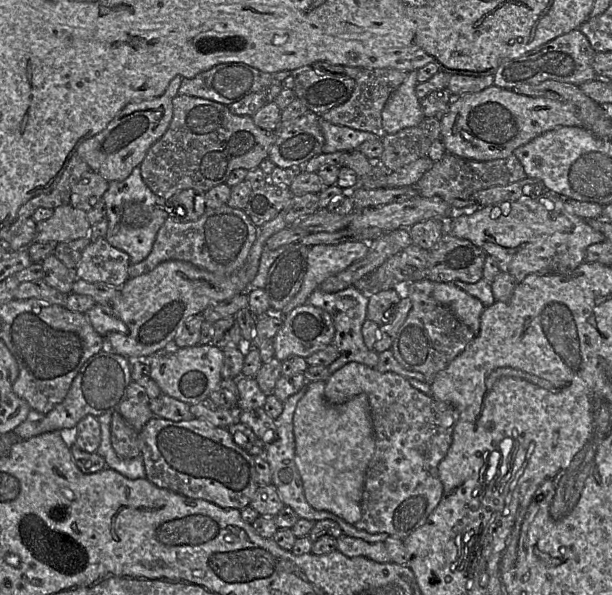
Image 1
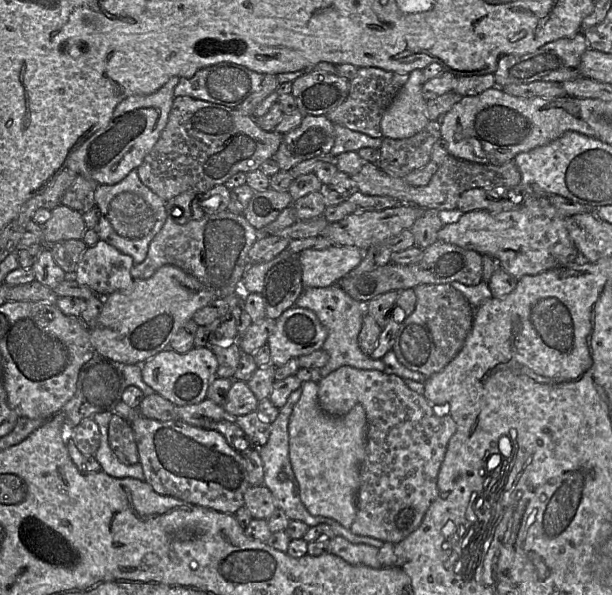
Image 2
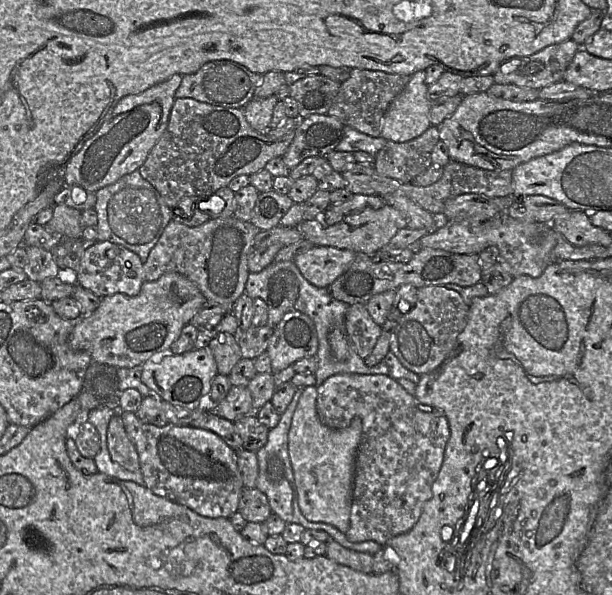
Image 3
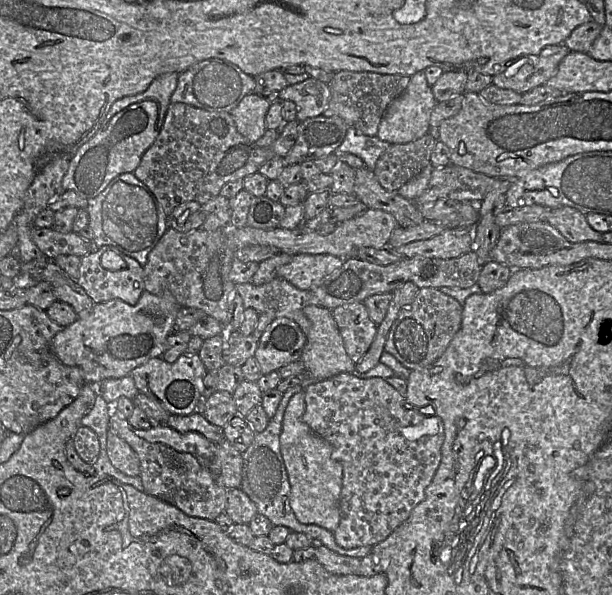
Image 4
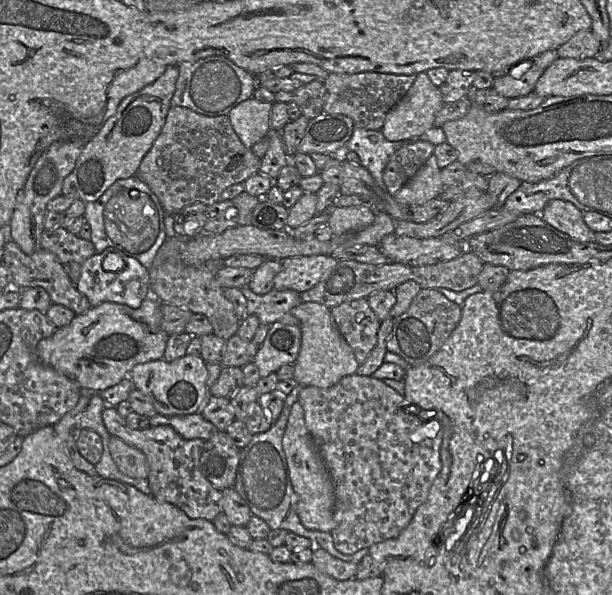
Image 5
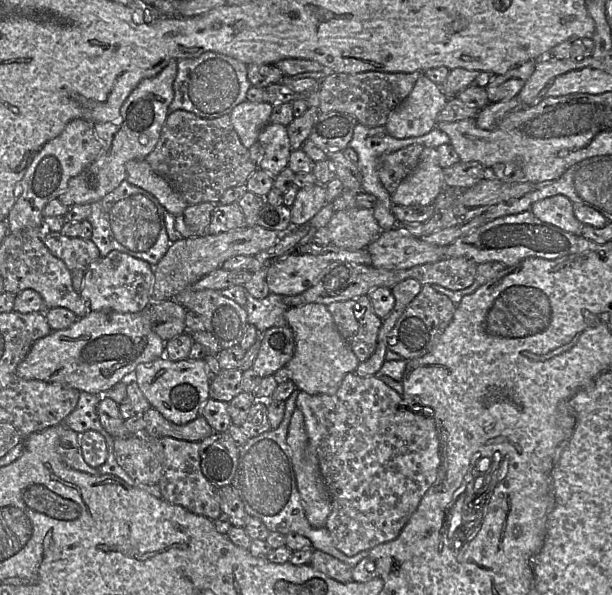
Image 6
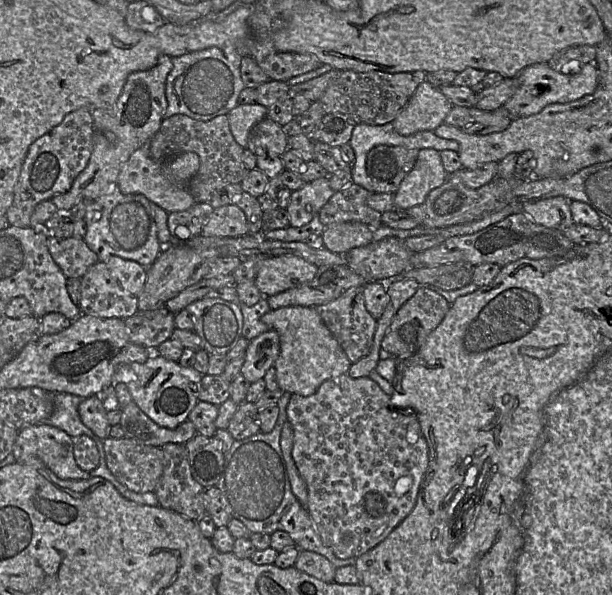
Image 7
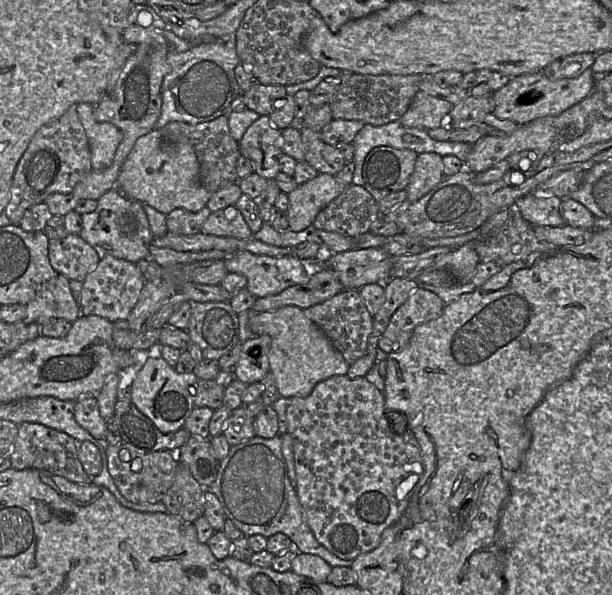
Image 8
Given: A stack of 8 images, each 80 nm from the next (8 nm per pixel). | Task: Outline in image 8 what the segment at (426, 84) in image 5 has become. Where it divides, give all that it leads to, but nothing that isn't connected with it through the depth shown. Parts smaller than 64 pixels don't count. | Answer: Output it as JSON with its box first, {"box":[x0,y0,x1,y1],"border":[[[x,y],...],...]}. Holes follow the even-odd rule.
{"box":[400,91,453,128],"border":[[[418,91],[400,121],[405,127],[437,128],[447,123],[453,104],[440,97]]]}

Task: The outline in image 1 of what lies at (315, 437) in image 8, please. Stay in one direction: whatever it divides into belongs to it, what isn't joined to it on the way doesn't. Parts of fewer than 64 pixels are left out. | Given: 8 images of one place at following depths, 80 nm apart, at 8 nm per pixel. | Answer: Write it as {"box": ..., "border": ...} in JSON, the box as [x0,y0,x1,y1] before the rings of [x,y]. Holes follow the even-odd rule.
{"box":[325,362,459,540],"border":[[[357,362],[347,363],[333,372],[325,382],[325,398],[332,404],[345,403],[361,393],[368,396],[370,403],[375,451],[366,472],[361,502],[362,516],[354,526],[369,533],[386,533],[403,540],[427,521],[442,498],[443,484],[438,466],[451,446],[459,413],[449,408],[449,404],[437,401],[431,395],[412,387],[401,375],[394,372],[381,373]]]}

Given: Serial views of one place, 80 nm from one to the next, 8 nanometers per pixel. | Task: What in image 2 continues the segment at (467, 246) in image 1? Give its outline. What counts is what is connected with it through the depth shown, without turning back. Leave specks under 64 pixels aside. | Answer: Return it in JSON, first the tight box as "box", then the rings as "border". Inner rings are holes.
{"box":[337,240,483,303],"border":[[[437,240],[423,249],[423,258],[418,263],[394,264],[388,263],[375,270],[357,275],[346,275],[337,285],[350,297],[364,303],[383,293],[396,290],[414,289],[420,284],[450,284],[457,281],[467,286],[478,285],[483,280],[483,256],[474,251],[457,245]]]}

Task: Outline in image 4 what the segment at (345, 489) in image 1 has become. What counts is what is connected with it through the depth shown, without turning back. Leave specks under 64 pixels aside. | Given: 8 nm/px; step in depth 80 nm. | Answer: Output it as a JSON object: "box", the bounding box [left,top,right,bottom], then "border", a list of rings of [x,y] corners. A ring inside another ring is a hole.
{"box":[280,391,343,533],"border":[[[301,391],[287,406],[280,434],[280,450],[291,486],[290,505],[300,523],[318,525],[333,533],[340,524],[343,467],[332,458],[331,445],[303,421],[304,412],[305,392]]]}

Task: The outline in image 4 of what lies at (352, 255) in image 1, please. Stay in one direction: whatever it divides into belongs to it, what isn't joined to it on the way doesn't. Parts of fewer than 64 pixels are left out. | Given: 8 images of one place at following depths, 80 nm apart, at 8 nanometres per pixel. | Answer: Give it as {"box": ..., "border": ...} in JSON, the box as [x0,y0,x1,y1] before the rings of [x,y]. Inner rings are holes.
{"box":[277,254,345,290],"border":[[[297,254],[278,269],[277,277],[283,278],[301,290],[312,290],[323,284],[328,277],[339,269],[345,260],[330,254]]]}

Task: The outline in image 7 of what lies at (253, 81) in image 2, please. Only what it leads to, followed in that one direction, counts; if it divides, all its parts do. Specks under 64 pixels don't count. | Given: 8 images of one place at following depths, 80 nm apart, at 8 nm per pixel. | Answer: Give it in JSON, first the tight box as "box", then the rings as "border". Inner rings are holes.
{"box":[164,47,245,121],"border":[[[209,47],[203,50],[172,57],[173,68],[166,80],[167,109],[164,119],[184,114],[192,119],[209,121],[227,115],[238,105],[238,98],[245,85],[241,78],[238,60],[229,60],[222,49]]]}

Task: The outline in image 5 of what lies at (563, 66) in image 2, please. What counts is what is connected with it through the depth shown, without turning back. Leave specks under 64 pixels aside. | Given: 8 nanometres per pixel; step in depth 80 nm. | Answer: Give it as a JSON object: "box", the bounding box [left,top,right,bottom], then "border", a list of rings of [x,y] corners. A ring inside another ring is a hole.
{"box":[492,50,558,99],"border":[[[556,50],[545,51],[514,66],[508,75],[496,77],[492,88],[500,95],[513,99],[534,91],[544,71],[558,59]]]}

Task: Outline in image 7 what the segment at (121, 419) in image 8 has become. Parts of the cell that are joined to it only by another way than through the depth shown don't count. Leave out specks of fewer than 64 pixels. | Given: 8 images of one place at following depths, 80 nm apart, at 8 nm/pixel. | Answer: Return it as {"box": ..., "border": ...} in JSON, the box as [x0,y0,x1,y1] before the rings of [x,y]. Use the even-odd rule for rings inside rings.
{"box":[120,401,197,447],"border":[[[133,401],[121,408],[120,424],[126,438],[156,447],[167,443],[185,444],[197,434],[195,425],[190,420],[184,421],[176,428],[159,426]]]}

